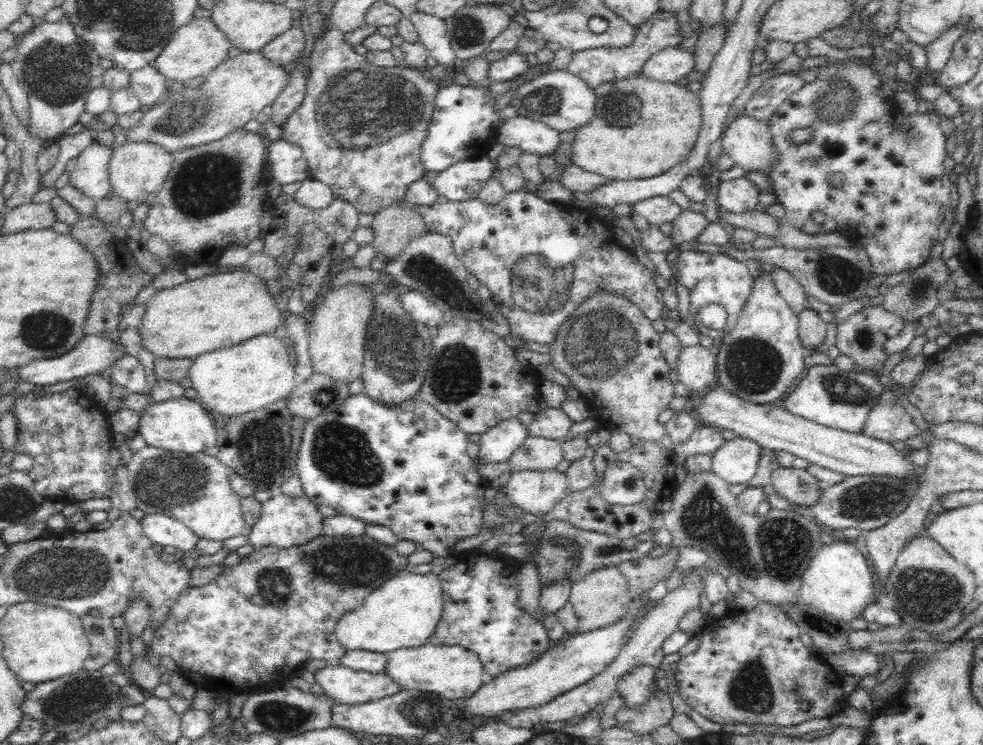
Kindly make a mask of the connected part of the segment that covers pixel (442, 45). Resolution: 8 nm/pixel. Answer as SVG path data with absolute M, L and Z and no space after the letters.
M417 10L410 14L409 19L416 28L419 41L425 46L430 58L436 60L437 64L452 69L457 56L451 47L444 19Z

